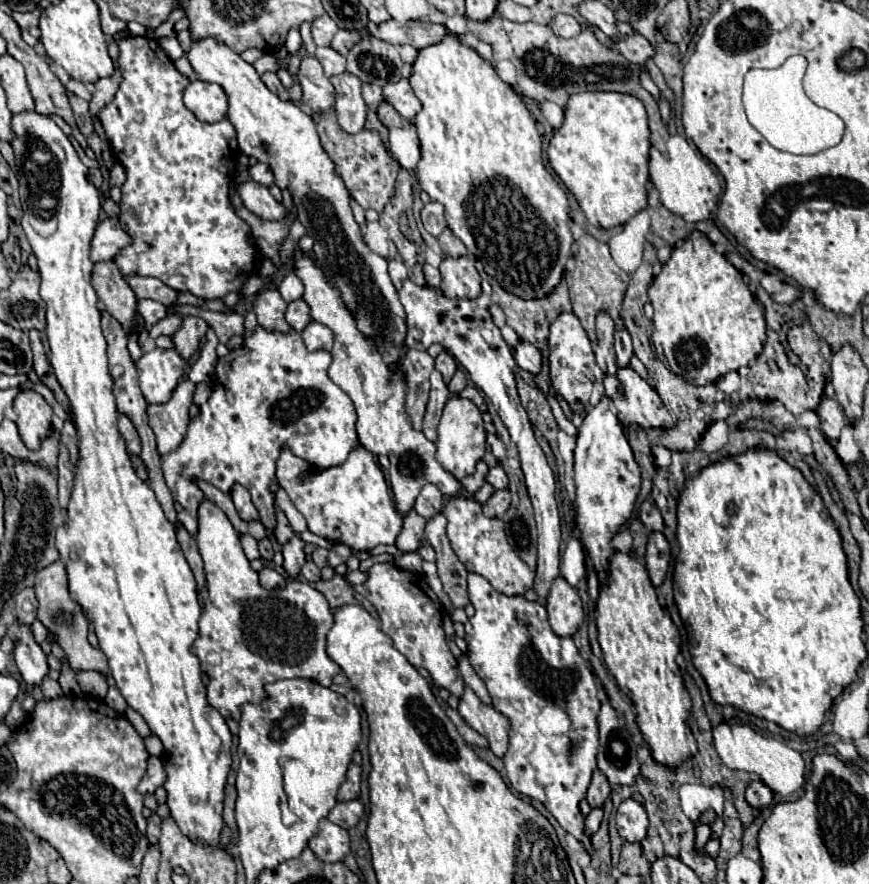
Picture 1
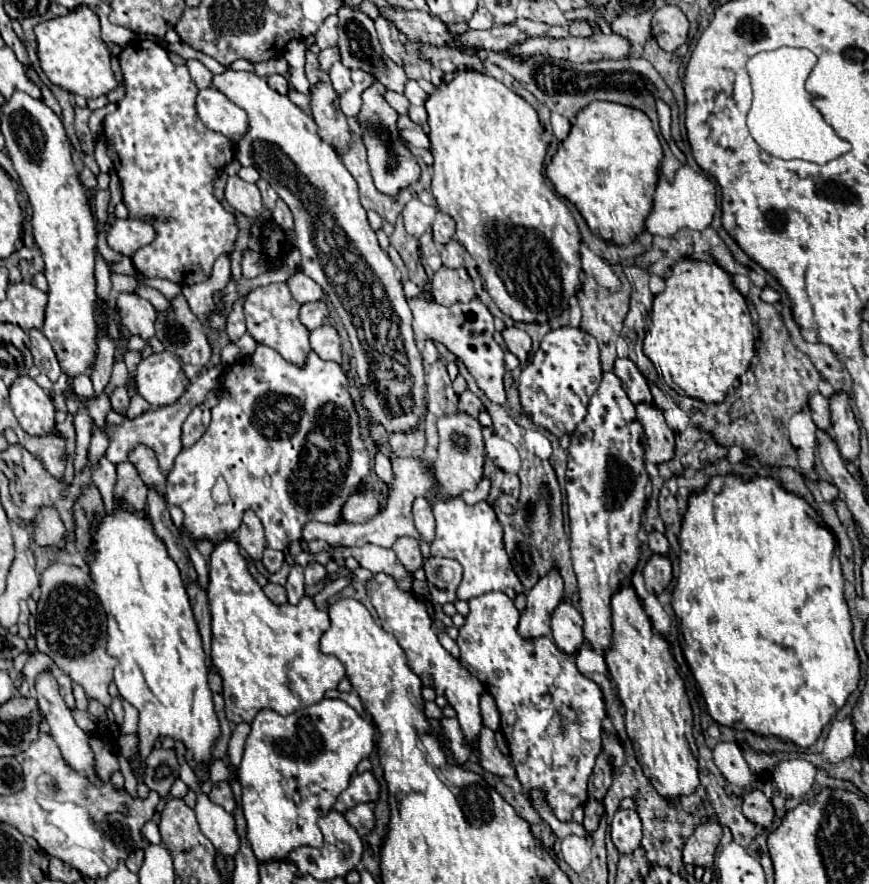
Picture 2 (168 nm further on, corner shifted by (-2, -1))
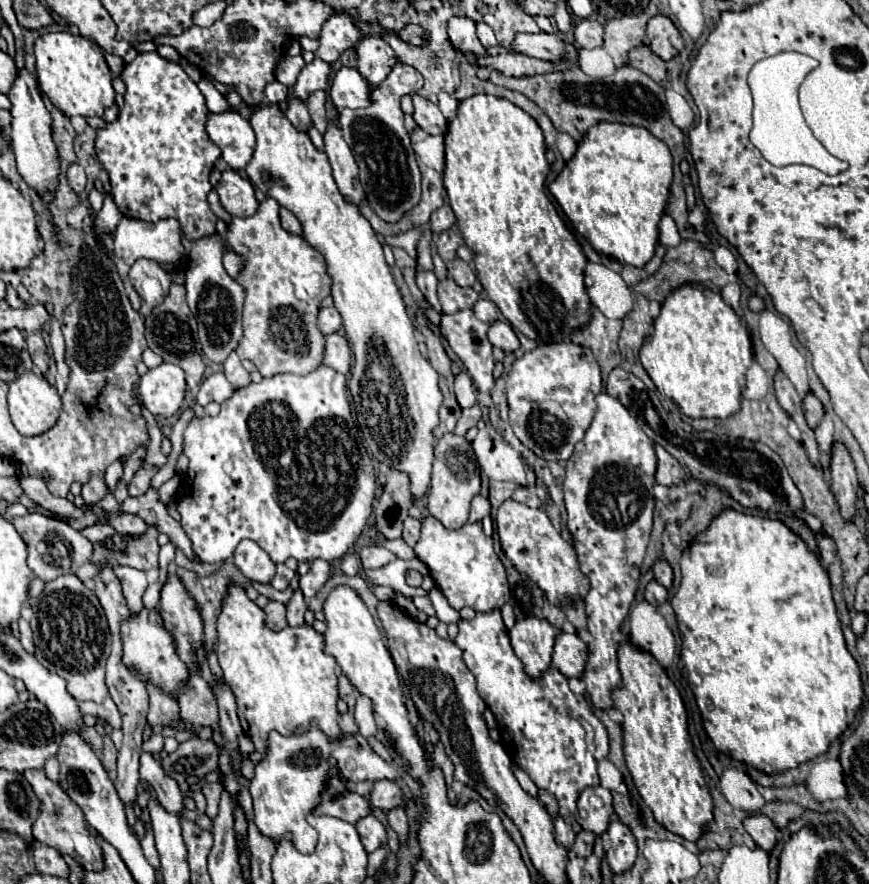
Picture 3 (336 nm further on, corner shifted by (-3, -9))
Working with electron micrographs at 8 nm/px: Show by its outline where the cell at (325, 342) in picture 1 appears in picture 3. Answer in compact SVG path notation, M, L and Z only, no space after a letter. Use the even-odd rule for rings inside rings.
M342 334L326 336L324 364L334 368L340 374L348 374L348 370L350 370L350 346Z

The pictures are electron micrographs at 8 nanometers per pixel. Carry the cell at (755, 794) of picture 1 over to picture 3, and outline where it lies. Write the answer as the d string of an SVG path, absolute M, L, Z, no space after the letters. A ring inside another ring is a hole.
M762 814L750 816L744 820L744 828L752 836L752 840L756 842L758 848L762 848L764 852L772 852L772 848L776 846L776 840L778 840L778 830L768 816L762 816Z

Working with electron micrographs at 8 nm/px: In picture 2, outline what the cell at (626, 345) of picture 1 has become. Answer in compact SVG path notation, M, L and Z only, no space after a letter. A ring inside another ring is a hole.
M625 358L623 360L615 360L613 372L621 378L623 388L625 388L625 392L631 398L633 404L639 404L639 402L653 404L653 398L651 398L651 392L649 392L645 376L639 372L639 368L631 360L625 360Z

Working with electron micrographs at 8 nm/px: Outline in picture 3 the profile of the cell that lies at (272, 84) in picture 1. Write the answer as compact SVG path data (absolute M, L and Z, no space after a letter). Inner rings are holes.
M272 82L266 86L266 100L270 104L278 104L278 106L284 106L286 100L288 100L288 88L280 82Z

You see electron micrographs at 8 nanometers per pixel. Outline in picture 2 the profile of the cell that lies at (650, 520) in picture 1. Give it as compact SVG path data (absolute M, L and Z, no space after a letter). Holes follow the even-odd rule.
M653 530L653 532L649 534L649 548L651 548L653 552L657 552L657 554L667 554L667 552L669 552L669 542L667 542L665 534L659 532L659 530Z

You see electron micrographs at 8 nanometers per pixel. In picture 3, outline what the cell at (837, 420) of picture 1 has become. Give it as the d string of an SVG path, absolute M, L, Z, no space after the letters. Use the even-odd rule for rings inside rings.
M806 394L804 400L802 400L802 410L804 410L804 416L806 416L806 422L810 428L816 428L820 424L820 420L824 418L824 408L822 408L822 402L814 396L814 394Z

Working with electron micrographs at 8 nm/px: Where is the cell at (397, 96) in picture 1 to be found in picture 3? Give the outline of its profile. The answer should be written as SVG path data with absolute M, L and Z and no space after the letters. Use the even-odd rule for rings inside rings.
M418 94L412 98L412 102L414 102L414 120L422 130L426 130L428 134L444 132L446 118L442 116L442 112L438 110L438 106L434 102L430 102Z

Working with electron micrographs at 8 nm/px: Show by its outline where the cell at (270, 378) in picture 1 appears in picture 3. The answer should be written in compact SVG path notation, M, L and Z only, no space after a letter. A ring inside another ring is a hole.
M322 366L306 376L278 374L272 378L262 378L260 384L252 382L250 386L236 390L234 396L222 404L222 410L218 416L200 416L200 418L192 416L192 420L188 422L184 430L182 454L188 456L190 466L188 466L188 476L186 476L186 490L180 502L176 502L176 508L182 516L180 524L192 540L194 552L198 554L202 562L208 562L208 564L218 564L218 562L228 560L234 554L236 546L246 538L254 540L262 550L266 550L268 556L274 560L274 564L282 564L288 558L296 558L300 564L312 562L316 558L334 562L342 558L348 552L348 548L358 540L362 528L366 526L368 516L372 514L372 500L374 500L374 490L376 490L374 464L368 452L364 450L360 432L352 420L352 410L350 410L350 402L346 394L346 376L342 376L340 372L328 366Z

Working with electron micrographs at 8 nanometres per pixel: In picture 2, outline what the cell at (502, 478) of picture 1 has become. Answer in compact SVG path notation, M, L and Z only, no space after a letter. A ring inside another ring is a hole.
M505 472L503 474L503 480L501 480L501 490L505 494L511 494L511 496L519 496L519 476L517 474L509 474Z

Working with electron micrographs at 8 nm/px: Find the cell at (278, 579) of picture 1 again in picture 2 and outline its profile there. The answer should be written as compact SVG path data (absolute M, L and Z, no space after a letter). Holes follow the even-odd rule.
M269 582L269 584L263 588L263 592L265 592L275 604L283 604L283 602L287 602L287 592L285 592L285 588L279 586L279 584Z

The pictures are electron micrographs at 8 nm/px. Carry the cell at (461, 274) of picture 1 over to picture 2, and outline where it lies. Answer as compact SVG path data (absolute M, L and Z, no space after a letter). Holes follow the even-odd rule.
M441 266L431 280L431 294L435 302L451 306L455 302L469 302L475 298L473 280L465 268Z

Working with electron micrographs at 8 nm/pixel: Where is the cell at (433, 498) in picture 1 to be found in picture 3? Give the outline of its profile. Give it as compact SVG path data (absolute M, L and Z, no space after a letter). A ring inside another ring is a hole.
M406 518L404 520L404 532L402 532L402 538L408 546L416 546L418 538L420 538L420 528L422 528L422 522L420 520L414 520L414 518Z

